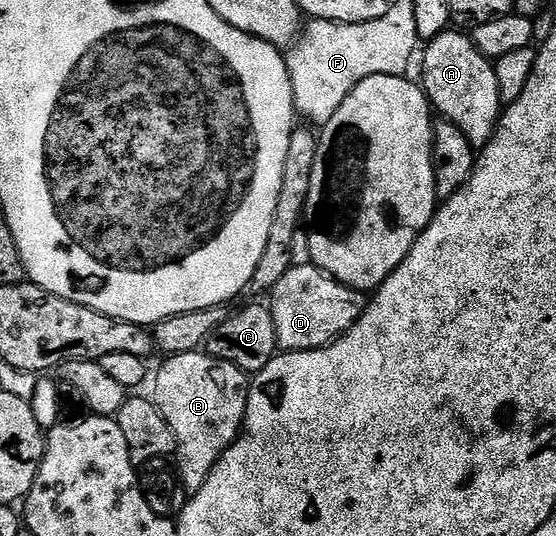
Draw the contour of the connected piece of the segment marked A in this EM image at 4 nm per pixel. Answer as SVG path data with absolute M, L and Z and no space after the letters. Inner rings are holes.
M445 31L428 41L422 57L420 84L430 98L433 112L443 121L450 121L481 151L494 138L498 118L504 108L500 87L496 87L496 71L491 58L485 57L474 45L473 36L462 31Z

